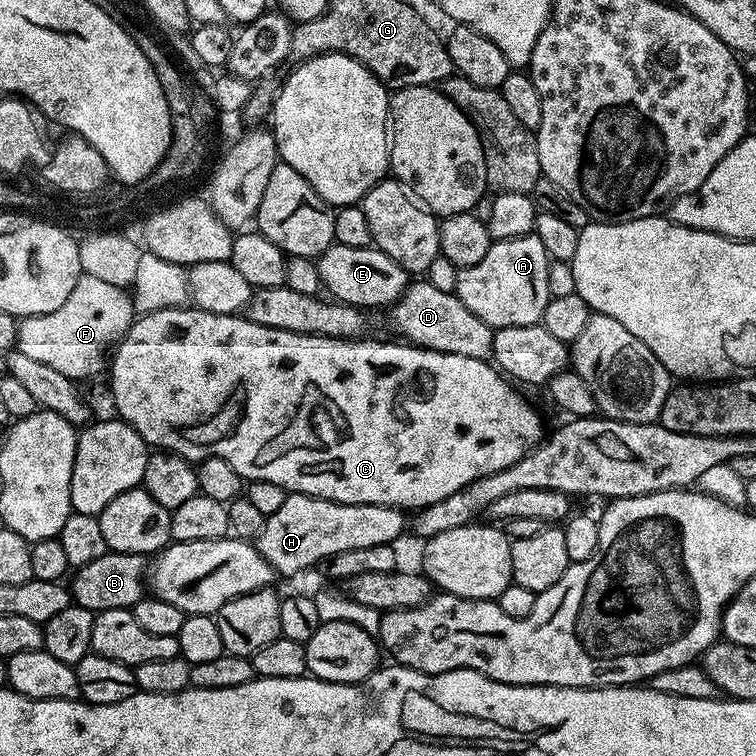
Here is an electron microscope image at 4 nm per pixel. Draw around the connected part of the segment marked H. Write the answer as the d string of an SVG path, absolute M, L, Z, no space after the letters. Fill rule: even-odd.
M289 494L282 507L274 510L264 521L262 534L254 542L257 550L270 562L270 566L281 577L292 576L295 572L304 572L307 568L319 565L346 550L362 550L366 546L395 545L396 539L406 532L406 516L399 508L382 506L381 504L339 504L333 500L320 500L316 496Z

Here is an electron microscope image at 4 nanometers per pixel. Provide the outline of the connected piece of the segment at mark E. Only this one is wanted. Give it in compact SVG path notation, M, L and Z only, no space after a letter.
M333 243L316 260L323 291L342 304L353 304L365 310L387 309L408 289L410 274L394 258L375 246L359 248Z

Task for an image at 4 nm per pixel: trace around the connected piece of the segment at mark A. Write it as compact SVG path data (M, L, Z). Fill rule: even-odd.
M535 234L495 241L490 250L486 250L486 258L482 258L482 262L474 262L474 266L459 269L456 297L463 302L466 310L470 310L470 314L478 314L478 318L482 318L482 322L486 322L494 330L506 326L539 324L540 315L546 310L550 299L546 286L549 263L546 246L542 246Z

